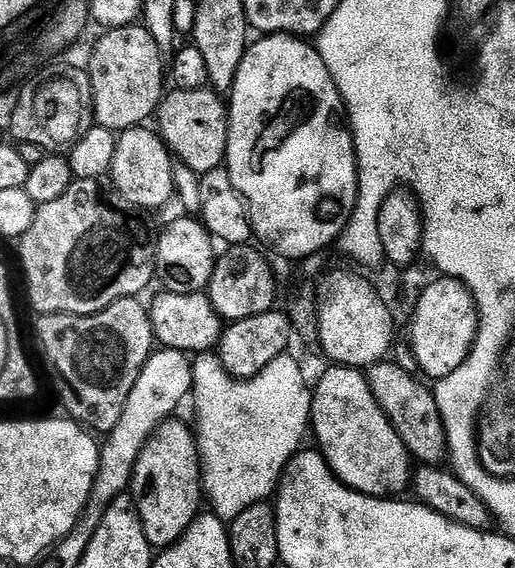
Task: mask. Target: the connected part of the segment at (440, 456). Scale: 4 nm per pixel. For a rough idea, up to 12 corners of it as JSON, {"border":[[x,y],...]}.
{"border":[[387,359],[370,366],[376,403],[411,458],[441,466],[446,432],[431,386]]}

